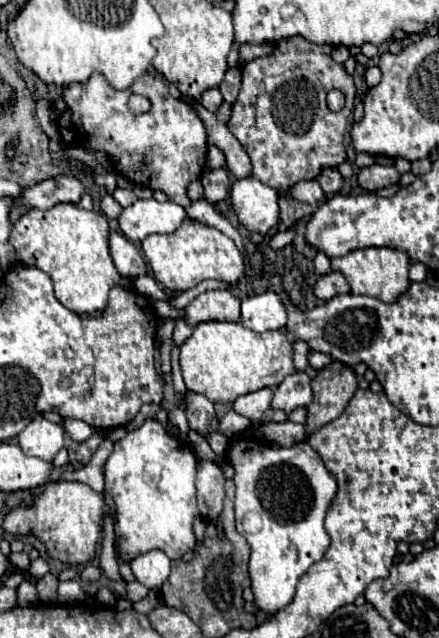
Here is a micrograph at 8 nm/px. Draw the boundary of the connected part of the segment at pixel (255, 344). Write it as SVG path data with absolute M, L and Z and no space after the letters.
M203 321L181 345L181 371L189 391L201 393L215 403L233 403L237 397L263 387L277 387L293 369L293 349L281 331L255 333L241 323Z

